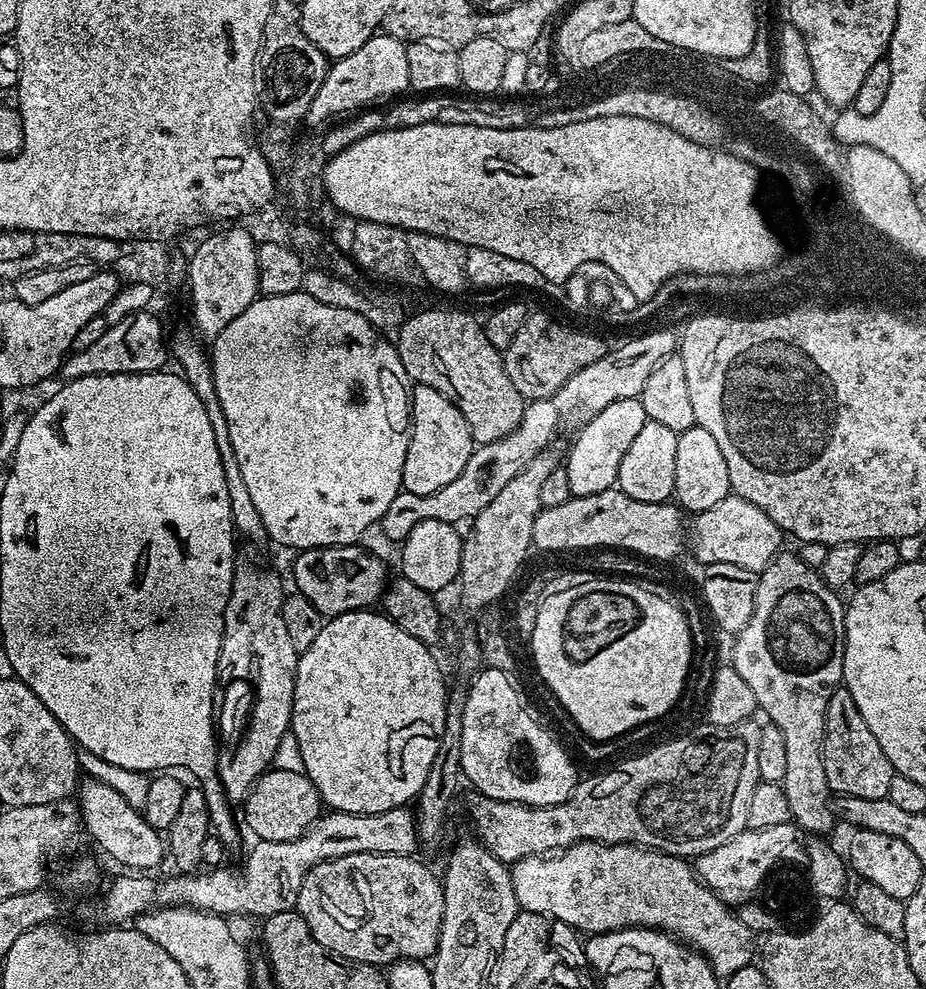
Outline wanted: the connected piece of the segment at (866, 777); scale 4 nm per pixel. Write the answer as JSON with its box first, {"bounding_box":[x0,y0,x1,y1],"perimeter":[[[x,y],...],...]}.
{"bounding_box":[822,686,894,798],"perimeter":[[[843,686],[832,693],[826,706],[824,719],[824,748],[822,750],[826,782],[833,793],[854,798],[885,798],[890,790],[890,778],[894,775],[878,738],[870,734],[870,726],[862,719],[850,690]]]}

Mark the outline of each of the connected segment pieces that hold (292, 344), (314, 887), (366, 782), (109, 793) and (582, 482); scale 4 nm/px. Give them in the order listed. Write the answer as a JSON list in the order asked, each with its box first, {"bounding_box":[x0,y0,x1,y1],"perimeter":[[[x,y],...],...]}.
[{"bounding_box":[210,290,412,548],"perimeter":[[[303,290],[294,294],[260,296],[222,334],[218,334],[210,344],[210,359],[214,386],[222,414],[226,414],[226,426],[230,426],[230,446],[238,458],[242,479],[246,481],[246,491],[254,501],[254,506],[266,526],[269,541],[277,540],[288,548],[343,548],[357,543],[356,540],[368,527],[379,525],[380,520],[390,510],[390,502],[404,487],[402,468],[406,466],[406,454],[412,437],[412,402],[410,384],[406,370],[400,361],[395,343],[387,340],[376,325],[354,310],[338,310],[338,306],[322,306],[315,298],[310,298]]]},{"bounding_box":[295,854,444,966],"perimeter":[[[346,854],[314,866],[298,890],[295,911],[306,922],[310,934],[326,950],[342,960],[366,962],[377,966],[391,966],[397,960],[427,961],[435,957],[442,910],[444,909],[444,886],[439,875],[436,876],[415,855],[391,856],[390,854]]]},{"bounding_box":[290,610,450,814],"perimeter":[[[361,610],[325,619],[322,631],[318,633],[318,638],[314,638],[310,650],[299,653],[294,678],[294,706],[290,734],[298,738],[298,750],[302,750],[304,775],[310,778],[310,782],[318,790],[321,801],[331,811],[382,814],[386,810],[403,808],[417,799],[438,751],[443,724],[446,722],[447,696],[450,691],[449,685],[444,685],[440,664],[432,657],[432,652],[433,649],[429,645],[418,642],[418,638],[414,638],[411,634],[406,634],[406,630],[402,630],[402,626],[395,624],[388,616],[376,610]]]},{"bounding_box":[78,778,166,870],"perimeter":[[[84,778],[78,784],[78,807],[80,809],[80,819],[85,833],[92,835],[92,840],[109,856],[112,860],[117,860],[124,870],[156,870],[163,860],[166,860],[166,840],[157,829],[151,828],[144,820],[143,811],[137,805],[126,802],[118,790],[110,790],[102,782],[91,778]]]},{"bounding_box":[566,398,648,495],"perimeter":[[[622,398],[618,402],[610,402],[606,410],[583,421],[584,429],[577,434],[566,461],[572,495],[602,494],[602,490],[613,487],[618,478],[618,466],[622,466],[622,454],[630,450],[634,437],[642,431],[642,426],[646,426],[648,420],[639,398]]]}]

